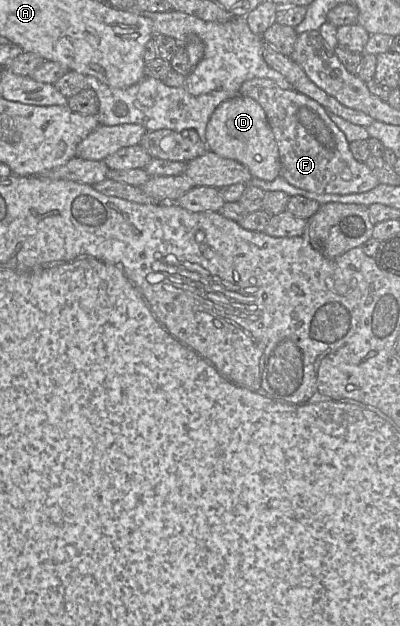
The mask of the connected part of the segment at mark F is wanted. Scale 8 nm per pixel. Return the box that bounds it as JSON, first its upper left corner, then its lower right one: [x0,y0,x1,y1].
[239,78,380,194]

